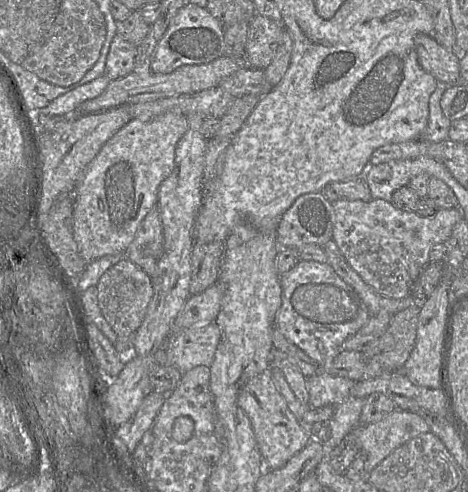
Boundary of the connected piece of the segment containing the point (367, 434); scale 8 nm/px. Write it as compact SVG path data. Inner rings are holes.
M395 409L381 420L357 427L360 454L365 455L365 469L370 474L395 449L423 433L431 431L418 413Z

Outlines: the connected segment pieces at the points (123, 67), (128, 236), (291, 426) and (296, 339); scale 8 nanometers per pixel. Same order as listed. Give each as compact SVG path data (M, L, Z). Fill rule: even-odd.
M116 34L110 44L104 74L111 81L133 72L137 46Z
M167 112L147 121L133 118L102 146L89 163L74 190L73 209L73 237L86 265L105 255L124 254L126 257L142 220L158 205L158 189L174 169L176 146L188 127L187 117L176 112Z
M270 368L242 385L238 398L239 405L250 419L265 468L274 470L282 467L311 441L311 435L302 428L277 389Z
M300 259L297 264L281 275L281 306L276 327L291 343L298 346L321 367L329 368L334 358L343 351L345 340L355 334L371 315L358 293L348 285L329 263Z

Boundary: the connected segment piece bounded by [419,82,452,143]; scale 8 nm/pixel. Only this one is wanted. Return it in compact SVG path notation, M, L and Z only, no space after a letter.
M438 82L437 87L429 99L429 116L427 126L419 140L427 143L440 143L449 139L448 133L451 122L440 106L440 100L445 90L452 84Z

